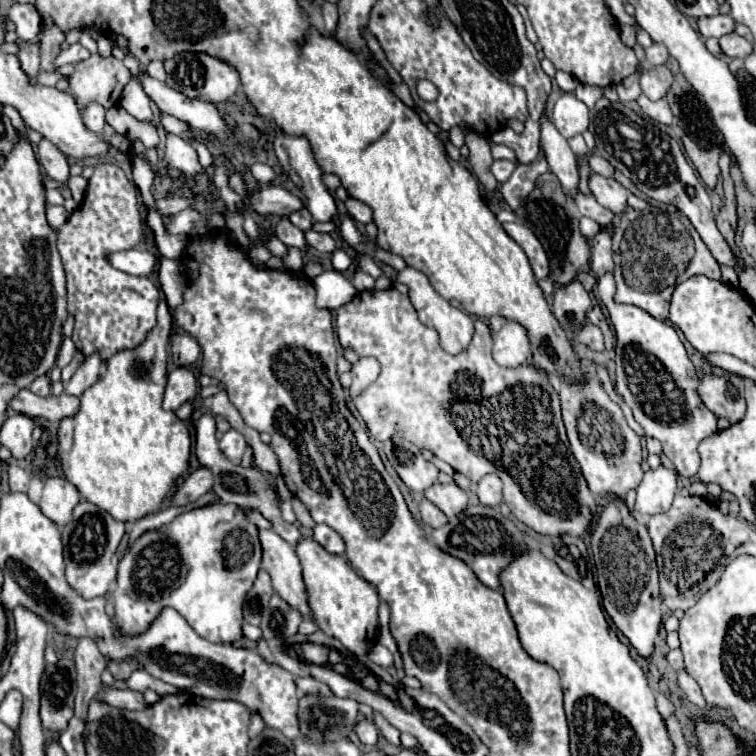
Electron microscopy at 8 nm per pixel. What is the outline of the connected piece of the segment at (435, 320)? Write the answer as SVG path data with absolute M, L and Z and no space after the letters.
M407 266L403 272L399 272L395 276L395 282L405 282L409 286L409 298L411 298L411 304L415 306L417 314L419 314L419 320L429 326L429 328L435 328L439 332L439 340L441 340L441 348L449 354L461 354L465 352L465 348L471 344L473 340L473 332L475 332L475 324L471 320L471 316L459 308L453 308L445 298L441 298L433 286L429 284L427 276L411 266Z

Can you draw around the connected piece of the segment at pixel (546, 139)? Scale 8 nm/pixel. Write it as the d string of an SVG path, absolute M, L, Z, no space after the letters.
M545 116L541 118L541 146L549 162L549 170L559 178L567 198L573 200L573 196L579 192L577 156L571 152L567 140Z

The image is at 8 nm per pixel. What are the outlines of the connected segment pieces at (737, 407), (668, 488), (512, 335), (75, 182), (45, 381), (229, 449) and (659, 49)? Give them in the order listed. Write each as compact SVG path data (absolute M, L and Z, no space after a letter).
M705 374L699 380L699 398L715 414L739 422L745 414L743 378L737 374Z
M661 464L659 468L645 472L641 484L637 486L635 508L641 514L667 512L675 492L677 492L677 474L675 470L669 470Z
M505 322L505 326L493 334L493 360L505 368L517 368L527 362L531 354L527 332L517 322Z
M71 176L67 184L69 184L71 192L73 192L73 200L75 200L77 204L81 204L81 202L83 202L83 196L85 196L85 188L87 188L87 180L85 180L83 176Z
M39 376L31 386L29 386L31 392L35 392L37 396L51 396L51 382L47 376Z
M229 430L223 434L223 438L219 440L219 448L223 452L223 456L233 462L233 464L241 464L241 458L243 458L243 452L245 452L245 438L237 432L237 430Z
M651 44L651 46L645 50L645 54L647 54L647 64L651 64L651 66L665 64L665 60L667 60L667 56L669 56L669 52L667 52L667 48L665 48L663 44Z

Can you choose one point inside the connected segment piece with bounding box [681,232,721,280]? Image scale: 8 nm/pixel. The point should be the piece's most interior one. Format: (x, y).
(703, 263)

